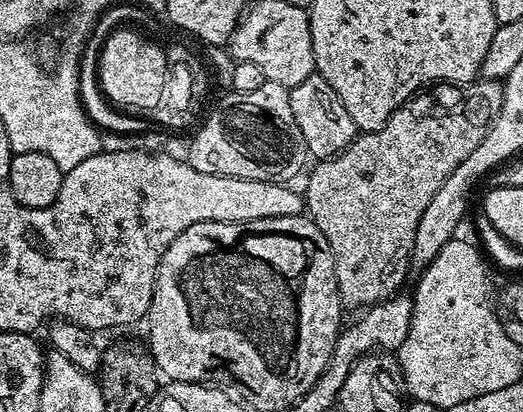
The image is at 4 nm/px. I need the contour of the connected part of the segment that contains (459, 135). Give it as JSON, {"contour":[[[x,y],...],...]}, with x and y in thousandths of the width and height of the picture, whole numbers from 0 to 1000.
{"contour":[[[912,192],[899,206],[836,201],[761,260],[723,318],[688,323],[652,371],[606,388],[604,403],[595,403],[589,451],[577,459],[585,517],[608,561],[623,570],[623,590],[631,590],[646,716],[660,752],[694,755],[767,709],[765,689],[784,655],[792,570],[807,512],[815,512],[837,454],[860,434],[860,415],[922,347],[962,248],[964,211],[954,197]]]}

